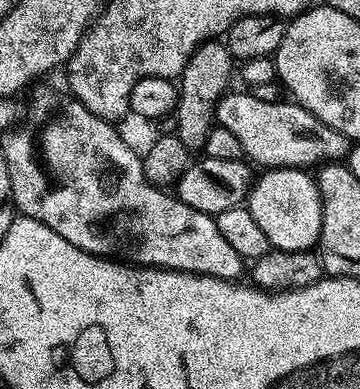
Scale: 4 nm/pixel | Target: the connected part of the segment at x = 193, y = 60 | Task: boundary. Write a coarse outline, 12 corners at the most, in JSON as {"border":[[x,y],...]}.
{"border":[[223,41],[204,42],[180,73],[176,137],[203,151],[234,78]]}

